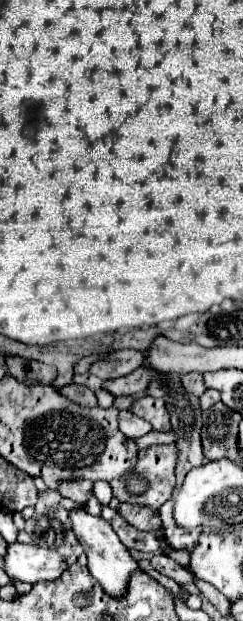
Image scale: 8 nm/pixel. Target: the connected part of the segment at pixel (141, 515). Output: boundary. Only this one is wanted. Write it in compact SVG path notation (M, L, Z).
M122 503L120 505L120 515L130 525L134 525L136 529L150 531L150 533L158 535L160 539L164 539L164 535L158 533L158 527L162 525L162 521L160 521L158 515L154 515L154 511L150 507L136 507L136 505L130 505L130 503Z

